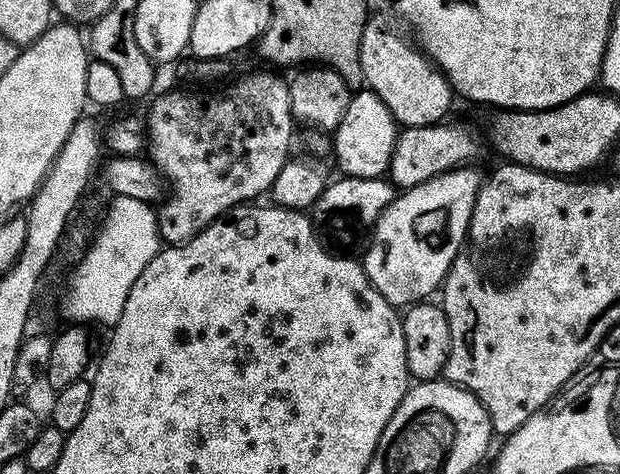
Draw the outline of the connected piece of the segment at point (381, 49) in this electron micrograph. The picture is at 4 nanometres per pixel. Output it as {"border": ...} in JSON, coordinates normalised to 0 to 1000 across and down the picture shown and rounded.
{"border":[[[606,40],[595,42],[581,93],[589,181],[603,200],[610,200],[610,209],[616,209],[640,266],[681,268],[708,262],[721,249],[718,243],[729,222],[732,190],[716,156],[663,84],[658,86],[618,61]]]}

